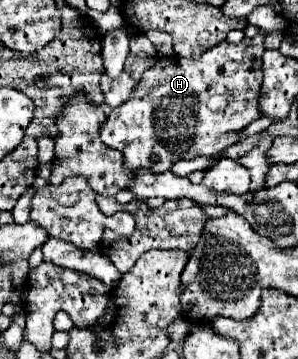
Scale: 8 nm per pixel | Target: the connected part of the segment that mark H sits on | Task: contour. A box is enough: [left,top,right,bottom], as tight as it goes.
[101,33,265,173]

